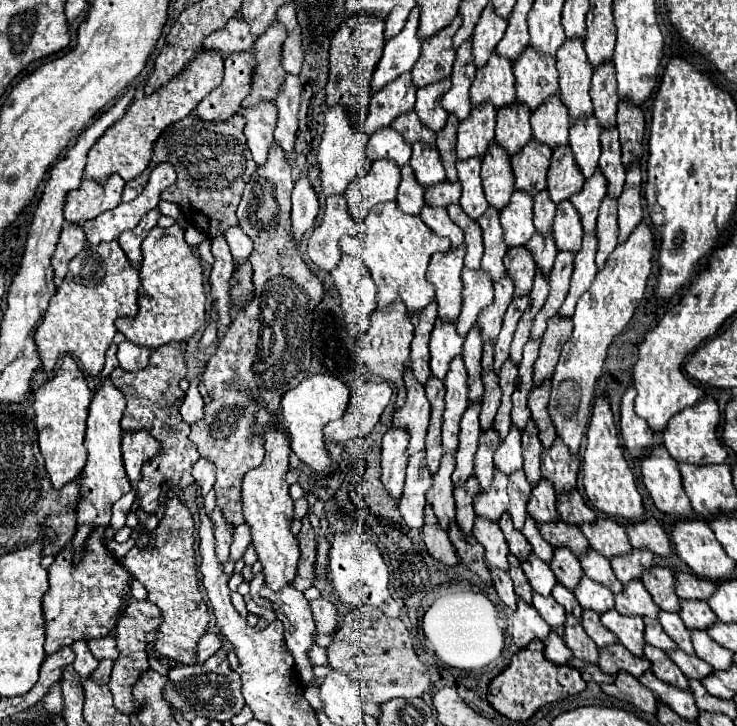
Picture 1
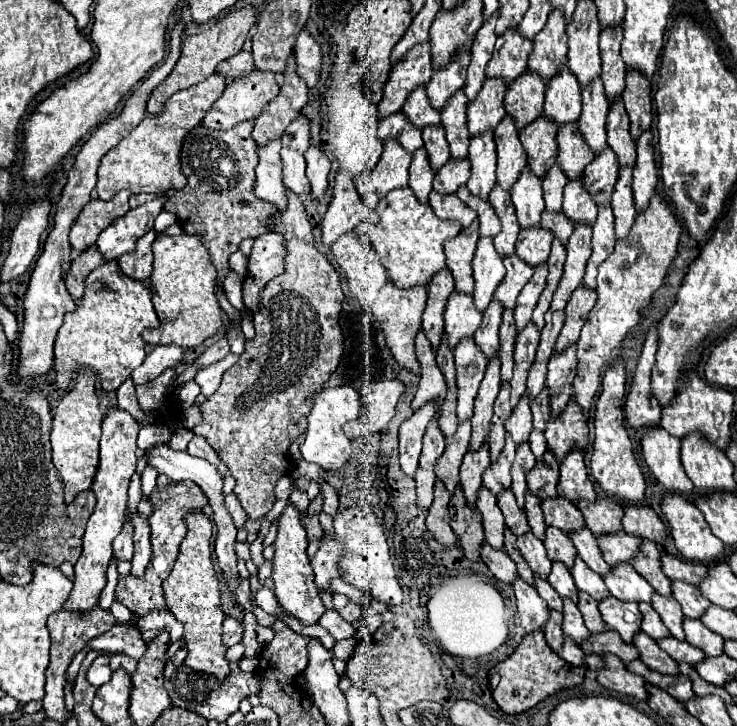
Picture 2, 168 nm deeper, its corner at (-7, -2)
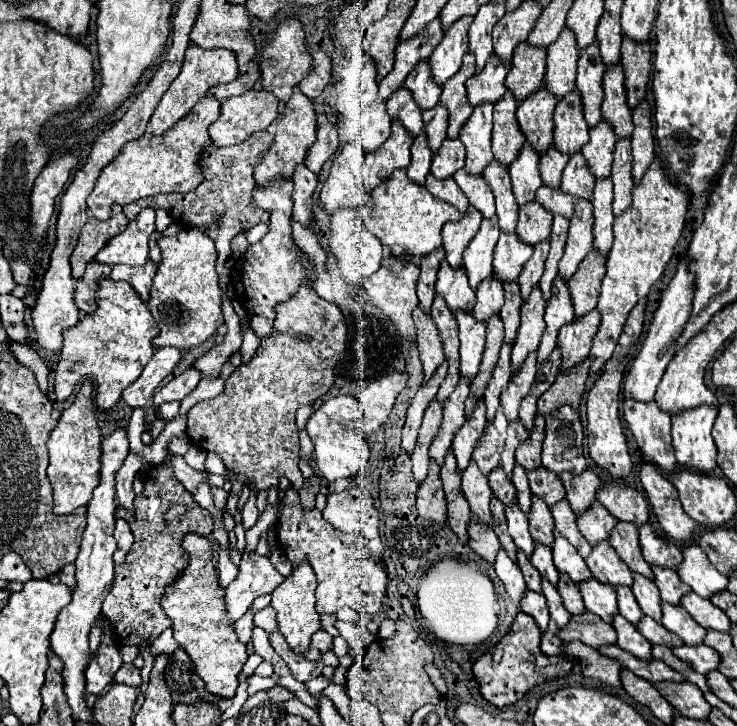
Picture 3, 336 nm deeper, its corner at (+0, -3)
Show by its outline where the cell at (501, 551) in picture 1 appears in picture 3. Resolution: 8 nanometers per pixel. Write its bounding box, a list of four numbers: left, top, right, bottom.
[461,464,491,524]

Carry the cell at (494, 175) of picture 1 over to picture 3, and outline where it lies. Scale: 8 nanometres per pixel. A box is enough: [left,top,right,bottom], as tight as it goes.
[493,90,525,166]

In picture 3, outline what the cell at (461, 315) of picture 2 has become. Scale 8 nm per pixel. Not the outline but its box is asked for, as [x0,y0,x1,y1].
[437,260,475,310]

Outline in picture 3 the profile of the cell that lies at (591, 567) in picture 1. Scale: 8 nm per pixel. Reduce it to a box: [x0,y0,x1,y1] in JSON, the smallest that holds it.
[549,498,591,558]

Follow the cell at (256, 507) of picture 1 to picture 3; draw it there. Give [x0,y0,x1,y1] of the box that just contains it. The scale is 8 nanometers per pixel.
[271,562,321,656]

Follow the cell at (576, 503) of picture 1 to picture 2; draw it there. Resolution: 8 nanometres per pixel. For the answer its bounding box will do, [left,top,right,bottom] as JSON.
[558,449,596,503]

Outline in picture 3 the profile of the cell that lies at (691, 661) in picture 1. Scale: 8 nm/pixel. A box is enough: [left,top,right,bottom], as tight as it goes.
[637,616,683,648]

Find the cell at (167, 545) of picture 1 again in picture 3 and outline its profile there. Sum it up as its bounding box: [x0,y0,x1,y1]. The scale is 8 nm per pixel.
[161,534,249,698]

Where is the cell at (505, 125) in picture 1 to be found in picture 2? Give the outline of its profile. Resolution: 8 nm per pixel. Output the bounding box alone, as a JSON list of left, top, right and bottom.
[504,71,546,131]

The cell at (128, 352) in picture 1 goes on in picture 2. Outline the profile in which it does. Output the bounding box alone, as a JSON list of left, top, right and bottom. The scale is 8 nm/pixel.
[132,345,182,385]

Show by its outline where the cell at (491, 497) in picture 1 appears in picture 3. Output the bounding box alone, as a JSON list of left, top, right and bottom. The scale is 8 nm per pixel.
[473,406,507,474]

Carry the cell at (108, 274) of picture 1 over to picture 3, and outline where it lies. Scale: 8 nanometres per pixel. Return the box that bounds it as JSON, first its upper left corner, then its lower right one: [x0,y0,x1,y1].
[55,280,157,410]

